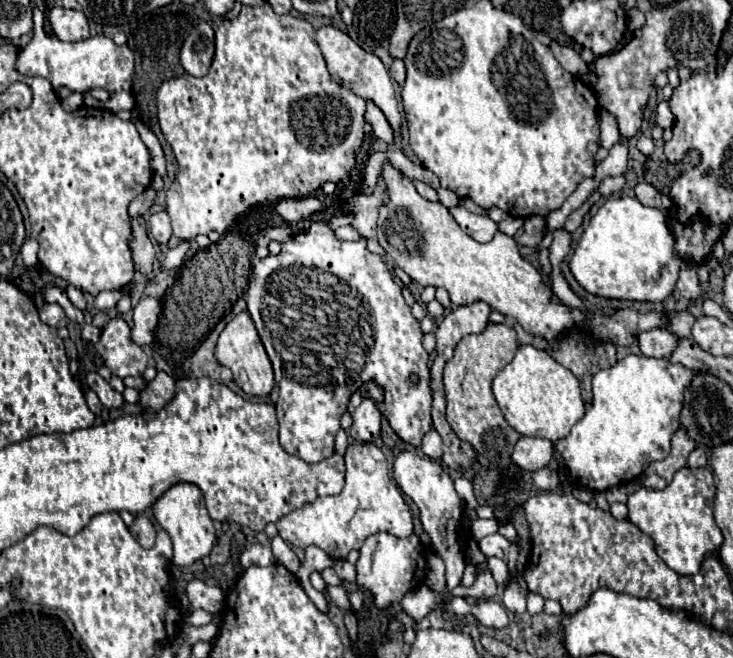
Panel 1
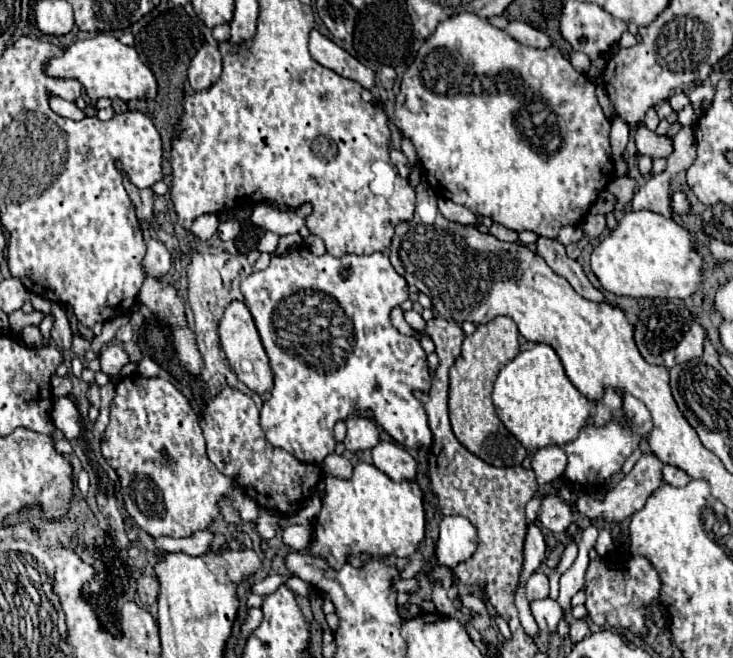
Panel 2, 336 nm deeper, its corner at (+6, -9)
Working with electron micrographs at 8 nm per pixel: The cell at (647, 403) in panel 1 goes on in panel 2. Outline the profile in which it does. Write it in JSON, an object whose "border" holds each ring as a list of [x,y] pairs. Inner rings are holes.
{"border":[[[620,392],[620,396],[622,396],[622,406],[624,406],[624,418],[610,418],[604,426],[586,424],[580,430],[578,438],[564,446],[566,456],[568,456],[564,476],[574,486],[596,488],[596,486],[604,484],[610,476],[618,474],[622,464],[626,462],[626,458],[640,446],[640,442],[652,430],[652,418],[650,418],[650,412],[646,410],[646,406],[630,394]]]}

